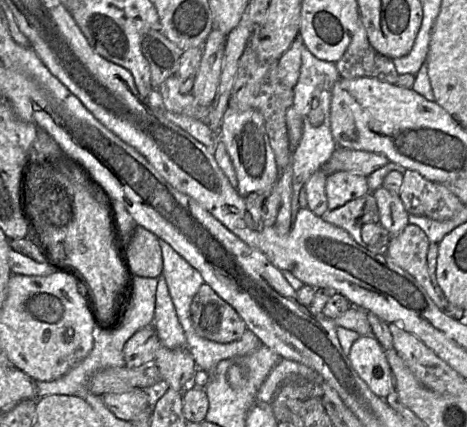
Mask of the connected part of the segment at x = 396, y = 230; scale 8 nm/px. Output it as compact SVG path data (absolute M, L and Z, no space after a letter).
M377 188L372 192L376 200L380 224L389 232L391 237L398 235L408 224L409 213L399 197L384 188Z

